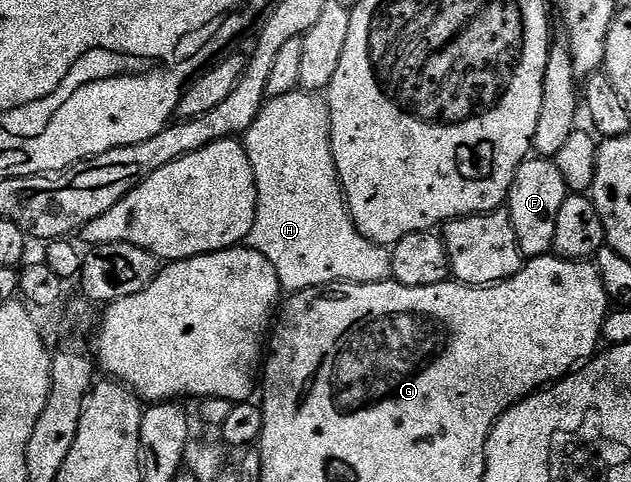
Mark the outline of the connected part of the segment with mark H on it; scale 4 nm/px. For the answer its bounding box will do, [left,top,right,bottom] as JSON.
[243,90,392,293]

